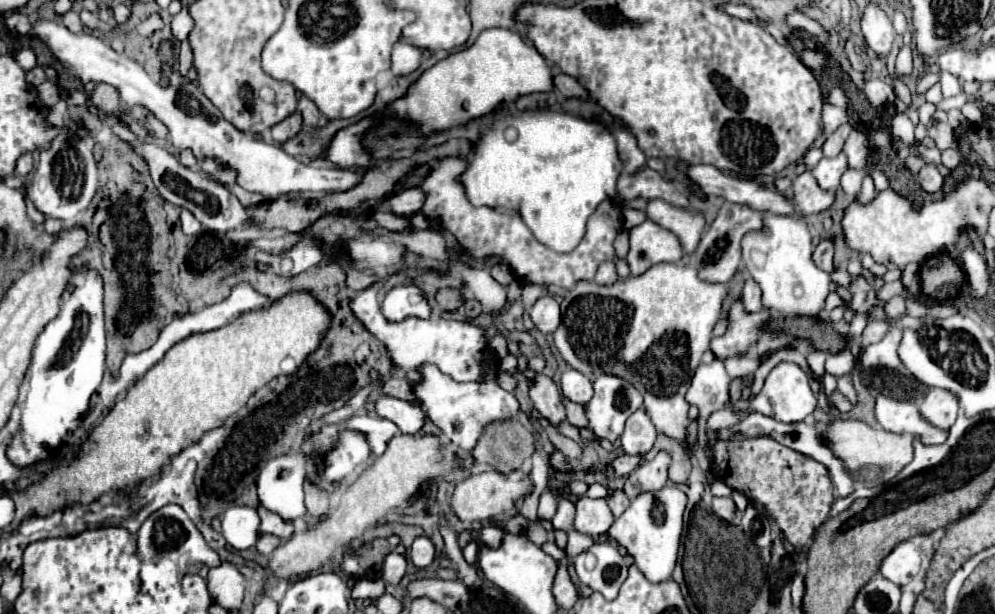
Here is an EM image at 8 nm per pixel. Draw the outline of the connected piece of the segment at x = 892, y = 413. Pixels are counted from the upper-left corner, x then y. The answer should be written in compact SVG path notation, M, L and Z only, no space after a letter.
M888 396L876 398L878 424L888 432L918 436L922 444L942 444L948 438L948 430L938 430L926 422L912 400L894 400Z

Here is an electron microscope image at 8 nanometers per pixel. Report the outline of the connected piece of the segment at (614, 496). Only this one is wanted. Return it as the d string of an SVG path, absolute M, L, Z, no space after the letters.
M614 490L608 498L608 506L610 506L610 510L612 510L612 514L618 518L624 510L626 510L626 506L630 504L630 498L626 498L626 494L622 492L622 490Z

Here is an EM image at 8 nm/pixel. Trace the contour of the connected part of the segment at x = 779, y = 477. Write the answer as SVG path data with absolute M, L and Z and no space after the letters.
M768 436L732 440L714 438L712 446L714 464L718 466L716 476L726 478L726 484L746 498L764 504L792 546L802 548L814 538L816 528L828 518L830 506L834 504L834 486L826 466Z

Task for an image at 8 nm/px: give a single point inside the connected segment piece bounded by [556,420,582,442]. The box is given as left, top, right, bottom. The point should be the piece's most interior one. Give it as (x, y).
(564, 428)

